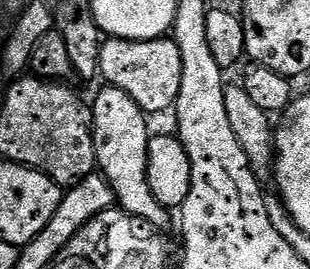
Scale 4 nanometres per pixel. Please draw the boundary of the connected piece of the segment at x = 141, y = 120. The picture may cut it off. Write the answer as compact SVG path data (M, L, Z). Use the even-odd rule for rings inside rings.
M108 85L102 86L102 91L91 99L93 112L93 144L97 158L96 170L105 176L111 185L116 206L128 215L147 222L153 229L165 229L169 223L170 212L151 193L151 185L147 181L147 149L151 138L150 120L141 106L123 89L115 89Z

